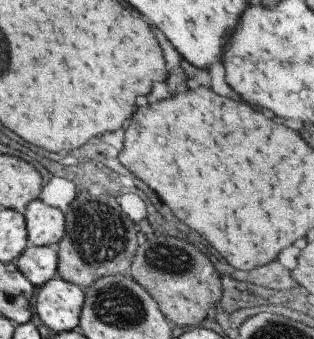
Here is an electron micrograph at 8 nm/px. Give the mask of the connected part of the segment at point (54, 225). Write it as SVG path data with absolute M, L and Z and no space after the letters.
M42 199L33 200L26 207L27 239L37 247L58 246L65 231L65 214Z

